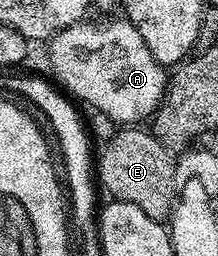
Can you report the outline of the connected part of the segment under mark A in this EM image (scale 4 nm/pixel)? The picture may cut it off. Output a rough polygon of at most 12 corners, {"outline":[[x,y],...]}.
{"outline":[[126,19],[36,41],[24,69],[117,122],[160,108],[166,67]]}

